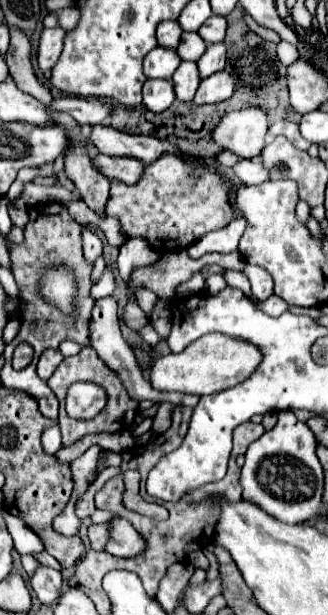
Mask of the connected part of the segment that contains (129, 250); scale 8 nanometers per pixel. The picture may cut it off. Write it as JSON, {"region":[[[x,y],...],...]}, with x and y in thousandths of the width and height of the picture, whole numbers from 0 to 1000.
{"region":[[[387,389],[381,398],[363,405],[363,424],[357,424],[363,447],[375,450],[375,457],[393,457],[405,434],[460,431],[460,428],[479,428],[485,421],[491,421],[491,411],[454,402],[442,389]]]}

